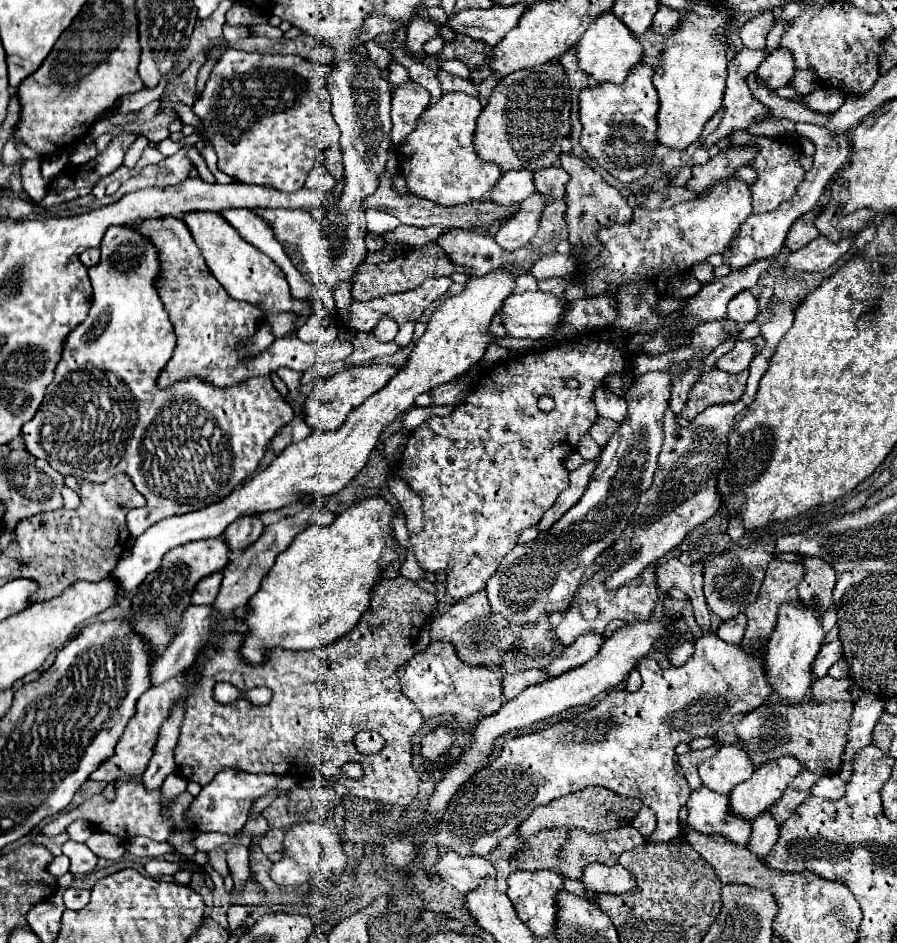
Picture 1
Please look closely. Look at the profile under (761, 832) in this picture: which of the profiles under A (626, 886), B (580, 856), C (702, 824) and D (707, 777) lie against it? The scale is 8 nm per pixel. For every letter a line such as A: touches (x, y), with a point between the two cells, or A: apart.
A: apart
B: apart
C: touches (750, 834)
D: apart

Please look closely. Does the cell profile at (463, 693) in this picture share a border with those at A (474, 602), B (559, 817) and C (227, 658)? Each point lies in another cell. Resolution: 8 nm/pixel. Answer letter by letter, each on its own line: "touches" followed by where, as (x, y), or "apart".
A: touches (460, 658)
B: apart
C: touches (401, 689)

